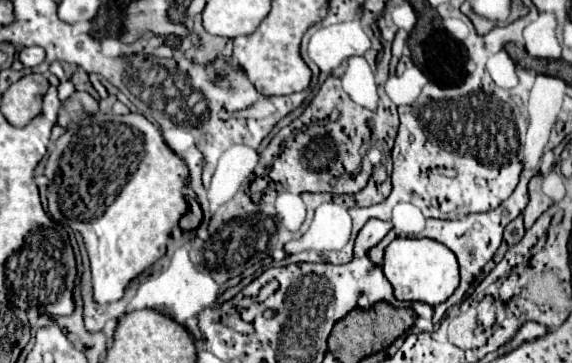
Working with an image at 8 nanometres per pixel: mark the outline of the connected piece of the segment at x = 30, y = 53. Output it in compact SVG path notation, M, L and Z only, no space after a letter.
M29 46L19 52L19 60L25 68L35 68L45 60L45 50L39 46Z

